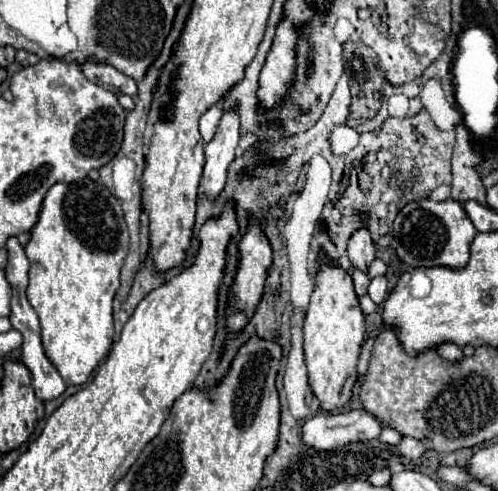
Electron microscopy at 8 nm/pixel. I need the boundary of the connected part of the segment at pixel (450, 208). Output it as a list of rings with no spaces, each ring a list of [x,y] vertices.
[[[421,200],[409,202],[395,218],[393,234],[397,240],[397,256],[409,268],[431,268],[431,266],[445,266],[451,270],[461,270],[469,262],[469,248],[477,234],[473,222],[465,214],[463,204],[455,200],[435,202],[435,200]]]

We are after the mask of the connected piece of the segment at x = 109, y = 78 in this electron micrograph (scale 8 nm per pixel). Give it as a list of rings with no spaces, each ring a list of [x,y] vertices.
[[[83,62],[81,64],[81,70],[85,74],[87,80],[95,82],[97,86],[117,94],[117,92],[123,92],[123,94],[129,94],[129,96],[137,96],[137,82],[125,74],[121,74],[119,70],[115,70],[113,66],[109,64],[99,64],[99,62]]]

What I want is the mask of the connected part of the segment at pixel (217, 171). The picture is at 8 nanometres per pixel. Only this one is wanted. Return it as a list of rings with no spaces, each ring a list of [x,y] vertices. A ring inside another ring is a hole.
[[[237,104],[223,112],[219,128],[211,142],[205,144],[205,168],[201,176],[201,190],[215,198],[227,180],[227,168],[235,158],[235,148],[239,142],[239,114]]]

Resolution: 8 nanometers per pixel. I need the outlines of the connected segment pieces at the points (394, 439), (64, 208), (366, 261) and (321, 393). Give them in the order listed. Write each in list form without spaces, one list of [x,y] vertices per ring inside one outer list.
[[[383,426],[383,430],[381,430],[381,436],[379,436],[379,440],[381,440],[383,444],[387,444],[387,446],[397,446],[401,438],[403,438],[403,436],[401,436],[397,430],[389,428],[389,426]]]
[[[83,178],[49,188],[25,246],[31,262],[27,298],[41,322],[43,350],[67,384],[87,382],[111,348],[113,296],[127,248],[129,232],[121,202],[107,186]]]
[[[359,230],[351,236],[349,246],[347,246],[347,254],[351,258],[353,268],[357,268],[361,272],[367,272],[369,264],[375,260],[375,246],[373,246],[367,230]]]
[[[321,266],[317,274],[317,286],[311,294],[311,302],[303,324],[303,350],[307,364],[309,386],[325,412],[343,408],[353,394],[357,382],[357,358],[361,342],[365,340],[365,316],[359,308],[353,282],[341,268]]]

